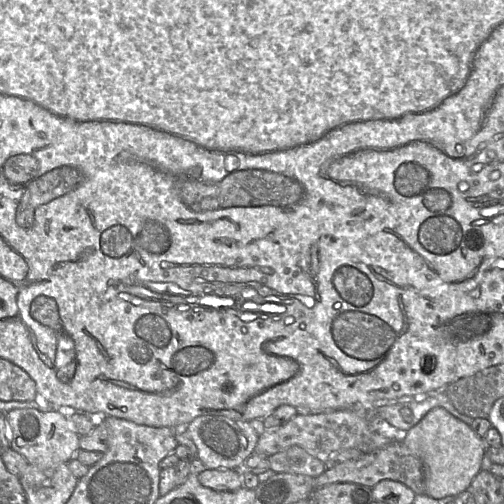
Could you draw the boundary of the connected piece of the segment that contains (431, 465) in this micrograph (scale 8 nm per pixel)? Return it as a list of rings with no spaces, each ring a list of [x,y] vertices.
[[[442,407],[433,408],[414,427],[404,432],[402,441],[421,460],[425,494],[434,499],[456,497],[466,491],[481,470],[486,451],[484,439]]]

